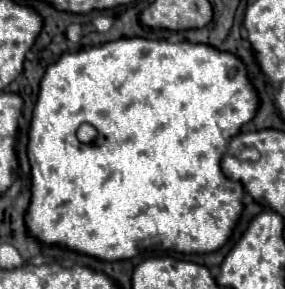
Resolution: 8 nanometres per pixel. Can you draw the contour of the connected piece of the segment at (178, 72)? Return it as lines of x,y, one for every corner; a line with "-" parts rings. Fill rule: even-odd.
118,39
112,43
104,43
92,49
82,49
74,53
64,53
56,63
52,63
42,81
40,93
34,107
32,123
30,123
30,175
32,175
32,199
28,205
28,213
24,215
24,223
28,225
28,235
36,237
36,241
46,245
60,245
80,255
96,257
102,261
120,261
132,259
142,249
158,249
158,251
178,251
178,253
212,253
220,249
230,237
240,211
242,211
242,195
244,189
240,183
230,181
220,171
220,157
226,153
228,141
240,131
244,123
248,123
258,109
258,95
250,85
244,65
232,53
216,51
210,45
192,45
188,41
166,43
166,41
150,41
150,39
-
82,123
90,123
98,131
96,145
82,145
76,139
76,129

